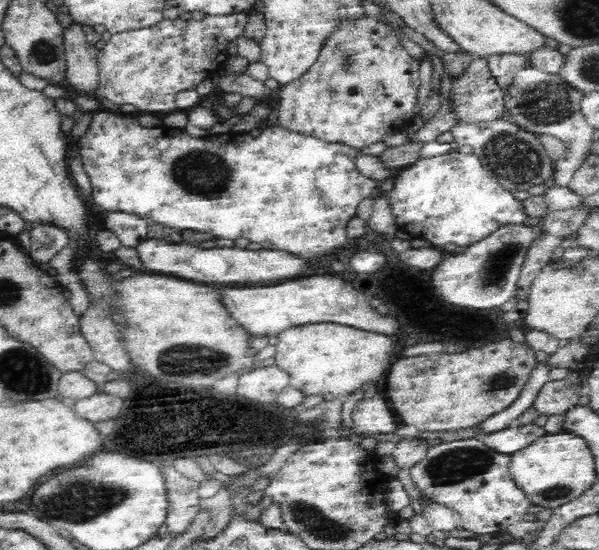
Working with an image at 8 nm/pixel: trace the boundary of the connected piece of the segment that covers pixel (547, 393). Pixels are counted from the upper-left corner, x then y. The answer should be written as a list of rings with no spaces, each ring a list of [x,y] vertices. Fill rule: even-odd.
[[[549,380],[539,389],[534,409],[539,415],[560,415],[579,401],[577,385],[565,385],[562,380]]]

